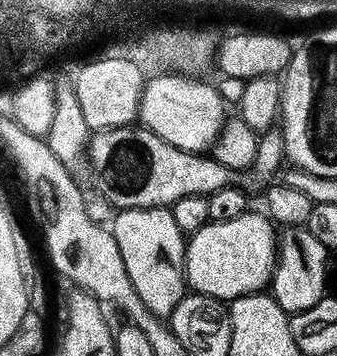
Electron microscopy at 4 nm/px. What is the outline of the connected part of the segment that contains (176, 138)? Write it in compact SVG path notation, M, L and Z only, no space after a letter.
M172 72L176 74L160 74L157 78L149 77L144 84L144 91L142 92L142 100L140 101L140 113L138 115L139 121L147 128L153 130L158 136L162 136L162 140L166 140L170 144L174 144L174 148L182 148L183 150L195 150L197 152L208 152L215 147L216 139L220 137L220 131L224 128L226 121L226 113L224 114L224 98L211 86L208 82L199 82L196 78L183 78L180 72Z

